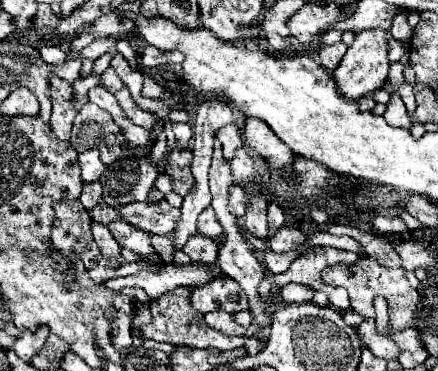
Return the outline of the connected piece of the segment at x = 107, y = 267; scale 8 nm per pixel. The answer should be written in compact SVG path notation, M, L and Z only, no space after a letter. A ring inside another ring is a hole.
M61 201L55 203L55 223L53 223L53 231L51 231L51 241L55 247L61 249L63 255L71 257L71 255L80 256L89 277L95 283L103 283L111 277L115 277L115 267L119 267L117 261L109 261L101 255L101 251L97 249L95 241L93 241L93 233L91 233L92 219L87 213L87 209L77 201Z

